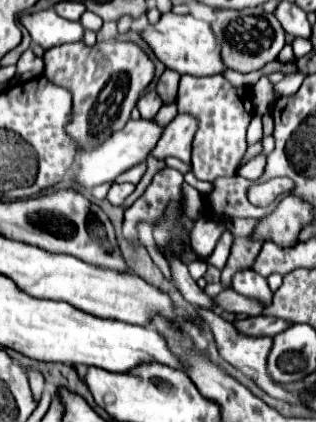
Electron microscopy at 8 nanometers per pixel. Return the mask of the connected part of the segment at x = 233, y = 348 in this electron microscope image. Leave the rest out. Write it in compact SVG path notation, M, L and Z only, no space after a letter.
M219 317L219 353L225 361L229 361L233 367L251 367L257 371L257 385L267 391L271 397L277 399L289 399L295 397L293 393L279 389L267 375L267 355L271 351L273 337L253 337L243 335L241 331L235 331L235 325L231 321L225 321Z

